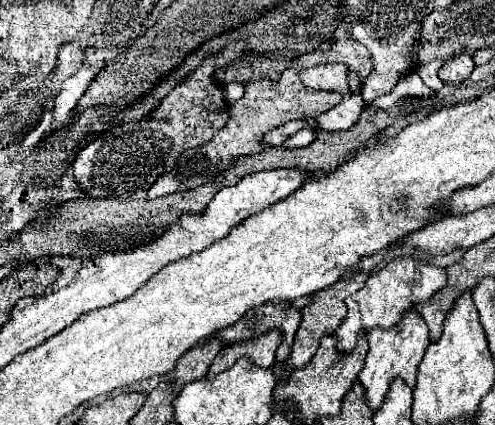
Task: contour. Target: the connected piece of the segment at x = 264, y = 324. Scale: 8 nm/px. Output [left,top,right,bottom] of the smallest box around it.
[214,302,300,362]

